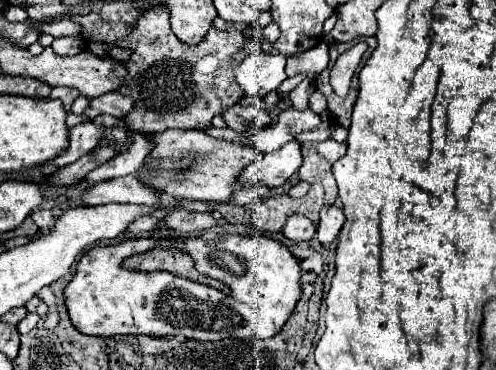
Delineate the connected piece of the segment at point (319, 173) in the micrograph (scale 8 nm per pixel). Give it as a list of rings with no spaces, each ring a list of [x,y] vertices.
[[[324,140],[324,142],[304,142],[302,144],[302,166],[298,170],[298,180],[320,182],[326,190],[324,204],[332,206],[338,198],[338,186],[332,176],[332,164],[346,154],[346,144]]]

